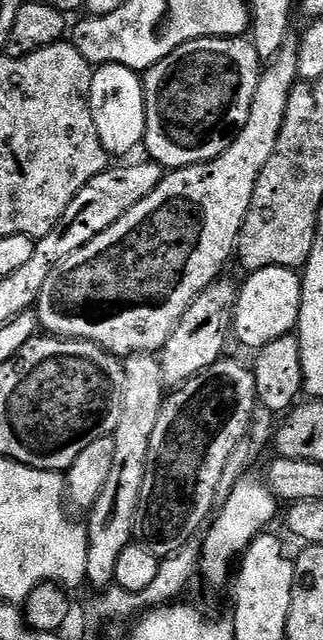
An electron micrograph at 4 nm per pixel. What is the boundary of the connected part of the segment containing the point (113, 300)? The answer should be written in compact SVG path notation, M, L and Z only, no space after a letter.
M285 42L284 48L276 54L275 58L269 60L268 66L261 70L258 89L254 93L254 101L250 105L250 117L246 117L246 125L240 130L236 140L222 154L211 159L209 163L169 170L163 181L154 189L154 193L142 197L142 201L138 201L138 205L134 205L134 209L130 209L122 217L118 217L118 221L114 221L114 225L110 225L110 229L98 233L98 237L94 237L94 241L82 245L82 249L78 249L78 253L70 253L70 257L66 257L53 269L50 277L46 277L46 285L42 285L42 293L34 308L39 326L47 334L61 339L87 339L90 343L105 347L111 355L117 357L156 353L166 345L170 333L174 333L174 329L178 325L178 321L182 321L186 309L190 309L192 302L212 283L221 278L223 271L220 270L227 265L228 258L230 260L233 258L236 239L240 236L244 218L250 209L250 197L254 197L254 185L258 181L258 173L262 173L262 165L266 165L266 161L270 161L270 153L274 153L274 145L278 145L278 133L282 133L282 121L286 117L288 94L298 82L297 50L295 42Z

